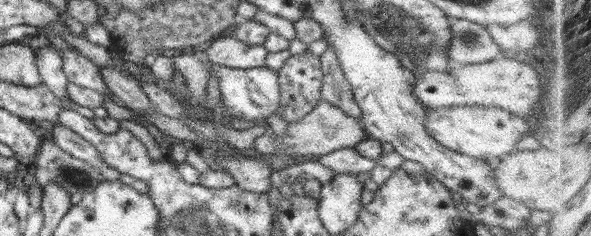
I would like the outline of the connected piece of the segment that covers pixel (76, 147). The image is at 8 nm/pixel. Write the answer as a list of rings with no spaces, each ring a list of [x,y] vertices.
[[[59,122],[52,124],[53,141],[71,157],[81,159],[96,167],[107,181],[118,180],[121,173],[109,167],[101,159],[100,153],[79,134],[72,132],[67,126]]]

